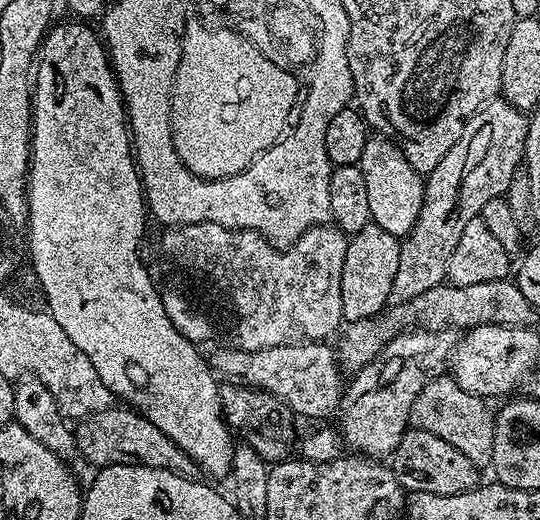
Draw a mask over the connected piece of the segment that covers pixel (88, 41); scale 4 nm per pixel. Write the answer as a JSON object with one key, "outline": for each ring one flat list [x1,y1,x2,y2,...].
{"outline":[[82,22,74,24,55,23,46,34,40,49,40,59,36,64,38,81,36,82,36,95,38,96,38,121,33,124,32,129,32,151,30,153,30,170,28,173,28,197,32,202,32,254,34,260,38,260,38,273,40,279,46,280,46,293,48,298,45,307,51,316,60,322,60,330,72,338,73,344,79,350,84,350,96,366,96,374,100,374,100,382,108,386,119,401,125,402,135,412,139,412,144,419,152,422,156,430,161,430,163,434,168,434,188,458,197,466,199,473,207,472,210,476,229,477,230,467,232,466,232,454,236,443,232,430,226,425,226,419,222,417,222,407,220,406,220,394,218,393,220,384,214,375,214,369,210,367,207,357,198,353,199,345,193,340,184,338,176,326,172,326,172,318,164,310,162,292,154,285,154,280,150,277,148,269,142,265,142,260,138,257,138,247,142,244,142,231,146,228,148,221,148,208,144,203,144,185,138,174,135,153,132,151,132,133,128,127,128,117,124,107,124,101,110,63,110,57,99,33,94,32]]}

